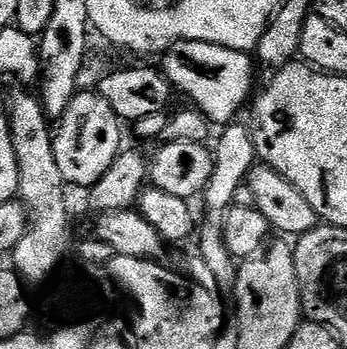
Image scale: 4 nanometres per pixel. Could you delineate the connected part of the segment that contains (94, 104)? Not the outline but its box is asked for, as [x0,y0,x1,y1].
[52,91,122,187]

